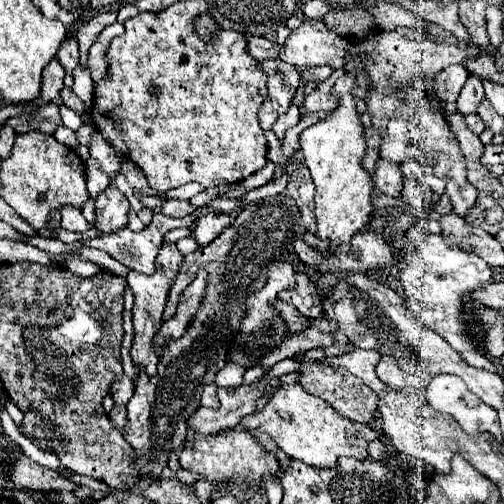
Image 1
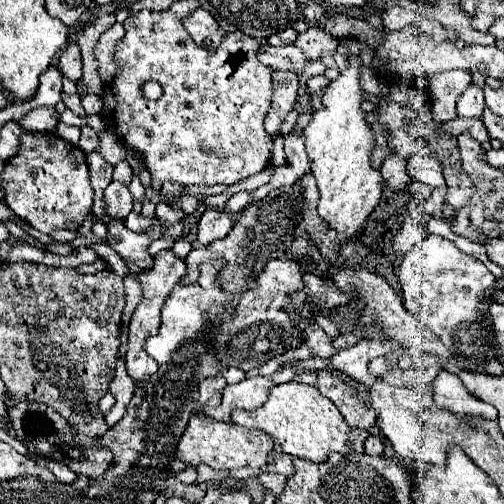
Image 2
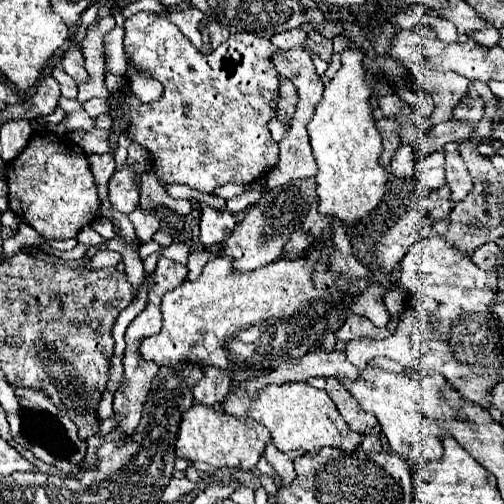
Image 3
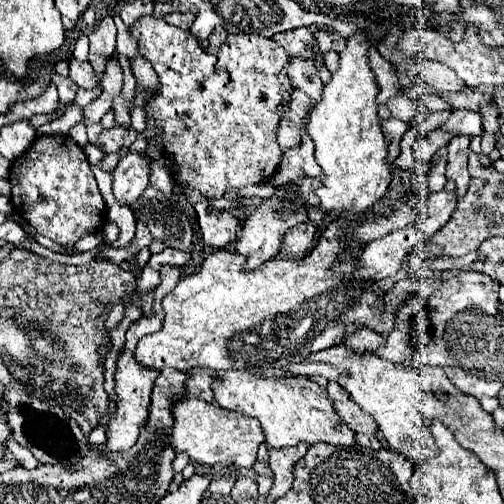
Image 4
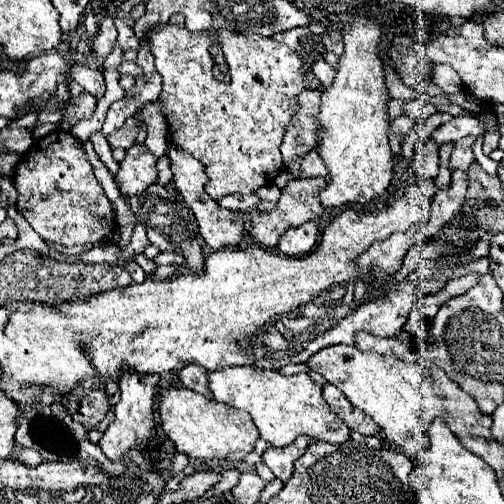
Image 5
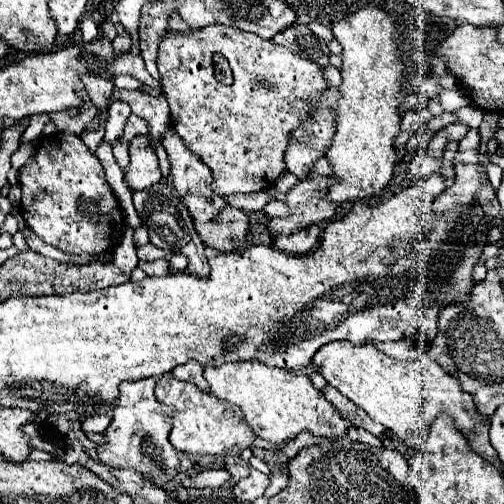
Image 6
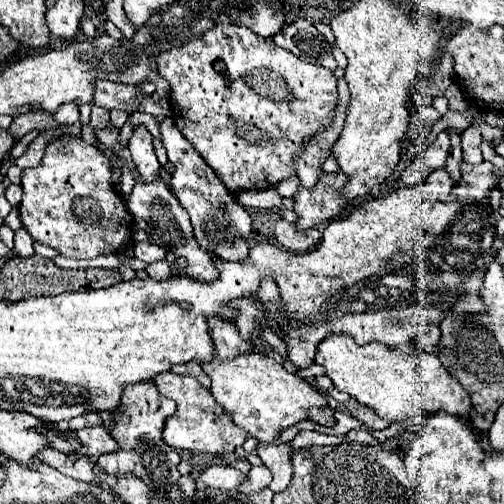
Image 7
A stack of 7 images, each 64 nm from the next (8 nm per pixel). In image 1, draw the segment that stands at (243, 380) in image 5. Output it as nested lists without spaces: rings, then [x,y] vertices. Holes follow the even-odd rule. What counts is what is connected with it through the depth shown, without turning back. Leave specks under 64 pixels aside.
[[[300,384],[282,386],[266,404],[264,412],[250,414],[240,420],[240,426],[254,432],[266,432],[286,456],[296,458],[314,468],[334,468],[338,466],[338,458],[352,456],[356,460],[368,458],[368,444],[378,438],[378,434],[360,422],[350,422],[348,418],[340,416],[328,402],[318,396],[308,394]],[[278,412],[290,412],[292,420],[282,420]]]

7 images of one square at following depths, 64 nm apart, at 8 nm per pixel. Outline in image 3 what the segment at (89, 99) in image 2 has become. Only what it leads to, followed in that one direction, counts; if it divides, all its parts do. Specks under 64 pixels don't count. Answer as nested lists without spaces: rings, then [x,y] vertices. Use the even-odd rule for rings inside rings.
[[[92,98],[92,100],[84,102],[84,110],[90,114],[90,118],[96,118],[100,114],[106,114],[108,100],[106,98]]]

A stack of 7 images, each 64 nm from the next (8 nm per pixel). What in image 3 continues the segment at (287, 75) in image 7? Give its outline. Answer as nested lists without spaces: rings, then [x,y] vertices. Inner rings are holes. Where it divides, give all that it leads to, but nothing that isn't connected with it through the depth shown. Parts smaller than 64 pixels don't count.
[[[136,12],[134,16],[126,18],[126,36],[124,36],[124,52],[126,52],[126,60],[130,60],[134,64],[134,68],[138,72],[146,72],[150,74],[152,78],[156,78],[162,86],[164,86],[164,92],[162,96],[156,100],[156,102],[150,102],[150,104],[140,104],[138,98],[132,98],[130,96],[130,126],[128,126],[128,134],[130,138],[140,144],[142,148],[146,148],[152,156],[152,166],[154,166],[154,174],[158,176],[160,184],[186,184],[194,190],[200,190],[200,192],[206,192],[206,194],[212,194],[214,188],[218,186],[224,186],[224,184],[248,184],[256,178],[262,178],[266,176],[278,162],[278,144],[272,140],[270,136],[270,130],[268,130],[268,122],[270,118],[276,114],[276,100],[278,100],[278,72],[274,70],[274,66],[270,64],[270,56],[278,52],[278,48],[266,40],[266,38],[260,38],[256,34],[232,34],[224,44],[220,44],[212,54],[202,54],[180,30],[176,24],[172,24],[166,14],[154,14],[154,12]]]

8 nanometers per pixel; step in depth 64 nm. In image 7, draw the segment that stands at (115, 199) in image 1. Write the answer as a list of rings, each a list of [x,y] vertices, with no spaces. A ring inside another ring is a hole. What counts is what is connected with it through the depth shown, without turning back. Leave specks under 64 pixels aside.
[[[144,126],[134,130],[128,148],[130,148],[132,160],[136,164],[136,172],[140,174],[142,182],[156,180],[158,174],[160,174],[160,164],[158,164],[158,158],[154,154],[152,136],[150,136],[150,132]]]

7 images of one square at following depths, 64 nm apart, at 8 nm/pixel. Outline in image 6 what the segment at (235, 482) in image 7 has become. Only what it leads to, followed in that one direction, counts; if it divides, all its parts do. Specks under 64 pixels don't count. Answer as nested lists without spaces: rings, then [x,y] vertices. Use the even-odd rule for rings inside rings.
[[[204,470],[204,472],[198,472],[196,476],[188,476],[180,482],[180,488],[186,488],[186,490],[192,490],[192,488],[206,488],[206,486],[222,486],[226,480],[230,480],[230,474],[226,470]]]

